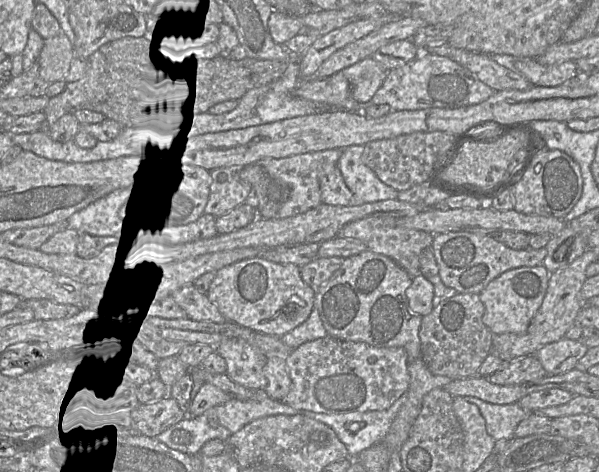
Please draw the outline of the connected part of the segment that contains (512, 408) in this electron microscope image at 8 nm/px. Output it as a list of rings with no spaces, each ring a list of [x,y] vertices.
[[[464,396],[464,398],[479,408],[485,419],[488,434],[498,443],[506,442],[515,437],[516,427],[530,414],[521,407],[519,402],[500,405],[473,396]]]

